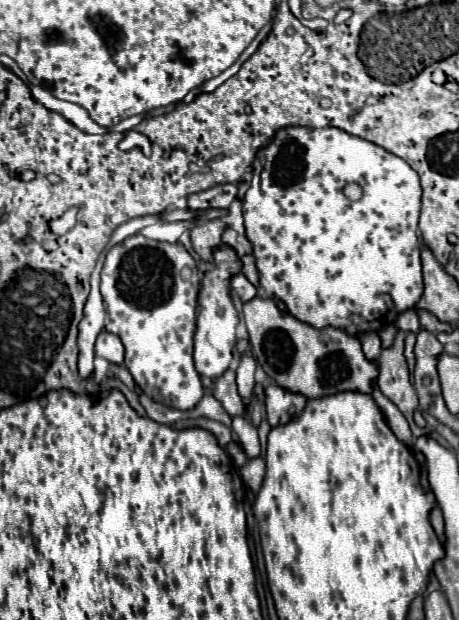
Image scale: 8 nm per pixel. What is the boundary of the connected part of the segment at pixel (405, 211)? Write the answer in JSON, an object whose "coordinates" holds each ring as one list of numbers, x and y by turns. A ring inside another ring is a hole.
{"coordinates":[[284,127,280,129,272,143,264,149,258,151,254,159,254,171,252,171,252,181,250,189,246,191,242,199,242,209,244,209,244,227,246,227,246,237,250,239,254,247,254,257,256,257,256,269,260,273,260,287,266,291,268,297,280,299,290,315,294,315,298,321,304,321,316,329,324,327,336,327,346,331,348,335,362,335,366,331,380,331,396,321,396,317,412,307,416,307,418,299,422,297,422,267,420,267,420,241,418,241,418,213,420,213,420,179,418,173,400,157,388,153,386,149,364,141,356,135,350,135,342,129,336,127,326,127,326,129,308,129,308,127],[346,183,358,183,364,191,360,201,350,201,344,195,344,185]]}

